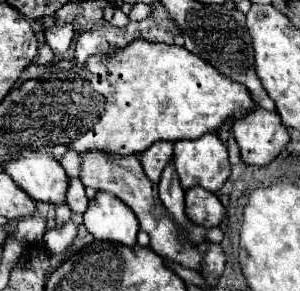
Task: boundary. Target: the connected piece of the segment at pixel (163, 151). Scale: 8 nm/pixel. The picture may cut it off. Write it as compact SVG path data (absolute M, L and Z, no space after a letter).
M156 141L140 155L140 163L142 163L146 175L150 177L150 181L154 181L154 183L160 181L164 167L172 159L172 145L174 143L170 143L170 141Z

